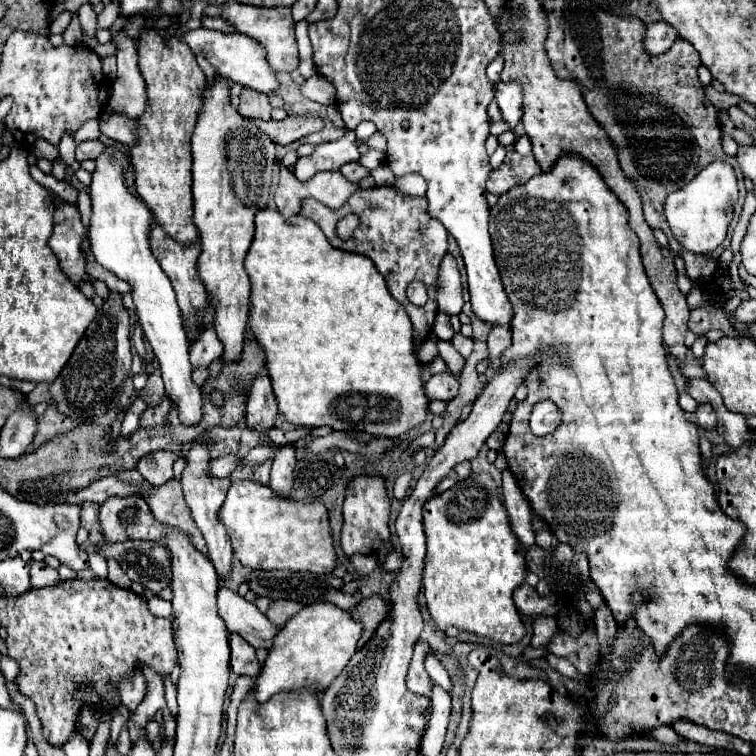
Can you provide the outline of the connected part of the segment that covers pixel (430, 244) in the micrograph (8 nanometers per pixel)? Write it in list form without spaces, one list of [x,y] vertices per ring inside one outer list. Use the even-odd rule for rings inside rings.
[[[374,186],[374,188],[366,188],[358,194],[352,194],[340,210],[330,210],[328,206],[320,204],[318,200],[308,198],[302,202],[300,214],[304,218],[312,218],[322,228],[322,232],[326,234],[330,244],[334,244],[336,248],[346,250],[346,252],[356,252],[356,254],[362,254],[362,256],[368,256],[374,260],[378,272],[386,278],[390,294],[406,308],[406,312],[412,320],[414,350],[418,350],[432,332],[434,316],[438,312],[434,288],[436,288],[440,260],[446,256],[446,250],[448,250],[446,228],[440,220],[432,220],[428,216],[426,198],[400,196],[394,192],[392,186]],[[346,214],[358,214],[362,222],[360,222],[360,230],[356,230],[350,240],[342,242],[336,236],[336,222]],[[414,280],[424,282],[428,288],[428,302],[424,308],[414,306],[406,296],[406,288]]]

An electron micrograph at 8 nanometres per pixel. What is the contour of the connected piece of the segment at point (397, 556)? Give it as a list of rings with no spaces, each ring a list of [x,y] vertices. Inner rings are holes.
[[[390,552],[386,556],[386,560],[380,564],[380,568],[384,572],[398,572],[400,570],[400,564],[402,564],[402,554],[400,552]]]

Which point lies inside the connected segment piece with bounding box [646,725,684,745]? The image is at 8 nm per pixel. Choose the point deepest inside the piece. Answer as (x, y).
(665, 734)

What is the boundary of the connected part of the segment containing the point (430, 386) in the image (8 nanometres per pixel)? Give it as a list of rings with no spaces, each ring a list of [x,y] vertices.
[[[442,372],[442,374],[434,374],[426,384],[426,396],[430,400],[442,400],[442,402],[450,402],[456,394],[458,394],[458,378],[452,376],[450,372]]]

